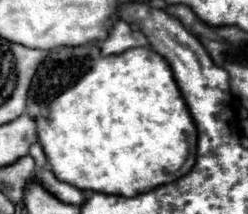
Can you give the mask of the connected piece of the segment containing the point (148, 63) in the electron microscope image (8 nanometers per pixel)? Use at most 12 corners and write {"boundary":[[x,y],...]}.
{"boundary":[[148,46],[56,48],[26,112],[58,180],[136,196],[198,132]]}

